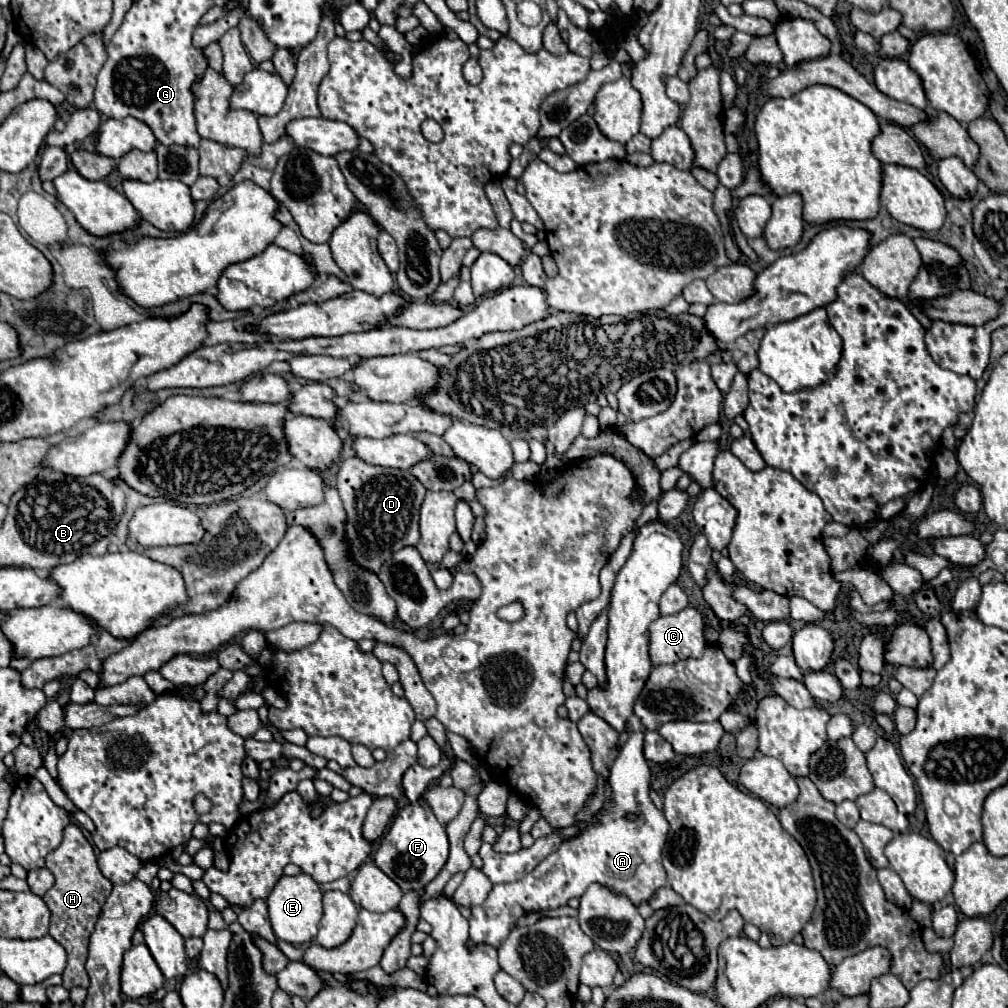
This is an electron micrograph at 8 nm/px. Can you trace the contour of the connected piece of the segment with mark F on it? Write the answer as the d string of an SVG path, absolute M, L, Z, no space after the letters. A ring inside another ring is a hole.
M408 804L398 810L388 834L382 838L380 848L374 856L378 868L384 868L396 884L400 884L402 892L420 890L428 882L432 882L448 858L448 836L446 828L436 820L434 812L428 806Z

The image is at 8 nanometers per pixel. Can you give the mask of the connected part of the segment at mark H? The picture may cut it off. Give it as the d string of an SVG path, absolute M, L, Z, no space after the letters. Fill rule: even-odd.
M68 824L64 828L64 840L56 850L52 850L46 856L46 868L56 878L54 886L44 894L44 902L52 912L50 936L56 942L64 944L66 952L68 952L68 964L62 972L62 980L64 980L62 986L68 990L72 986L86 988L90 982L88 974L84 970L84 962L86 962L86 954L88 954L88 938L90 938L96 918L106 902L104 892L112 892L112 882L108 878L104 878L102 872L98 870L94 848L90 846L90 842L86 840L86 836L82 834L82 830L76 824Z

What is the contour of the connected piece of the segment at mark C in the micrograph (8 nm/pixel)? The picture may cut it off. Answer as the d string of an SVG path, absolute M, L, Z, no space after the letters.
M688 606L678 614L672 616L660 616L658 620L654 620L650 624L650 660L654 666L658 664L672 664L676 660L682 658L700 658L706 646L706 640L702 636L702 628L704 628L704 620L702 614Z

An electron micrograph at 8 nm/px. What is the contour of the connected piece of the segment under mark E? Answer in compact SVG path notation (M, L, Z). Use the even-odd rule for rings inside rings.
M308 874L282 876L276 882L266 904L268 904L268 912L270 912L272 930L280 940L286 940L294 946L312 942L312 938L318 932L318 922L322 918L322 892L320 892L318 882L314 882Z

